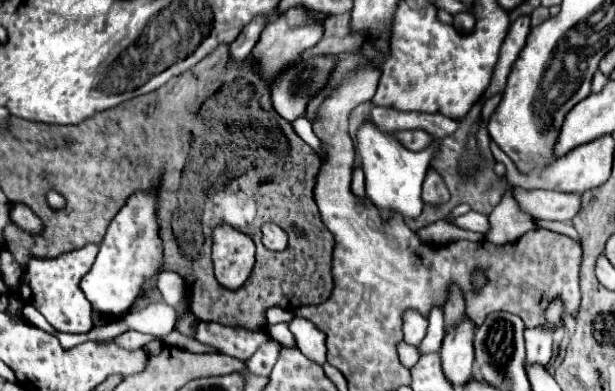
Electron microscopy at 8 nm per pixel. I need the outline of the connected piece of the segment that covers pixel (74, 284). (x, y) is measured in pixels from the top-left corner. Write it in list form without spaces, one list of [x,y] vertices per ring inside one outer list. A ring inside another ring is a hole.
[[[86,244],[56,258],[38,258],[30,256],[22,284],[20,298],[26,304],[32,304],[58,332],[90,332],[92,330],[92,306],[78,288],[80,278],[92,268],[99,251],[98,244]]]

